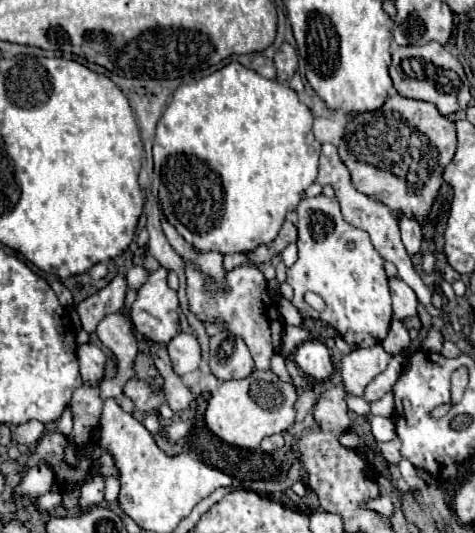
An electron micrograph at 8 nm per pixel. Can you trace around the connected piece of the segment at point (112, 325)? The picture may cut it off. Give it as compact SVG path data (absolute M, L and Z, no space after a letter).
M123 311L113 313L97 325L97 335L99 335L101 343L105 347L109 347L117 357L117 377L113 379L113 383L101 383L99 395L103 399L121 397L121 387L125 385L125 381L131 379L133 357L139 351L135 335L131 331L131 323L125 319Z

